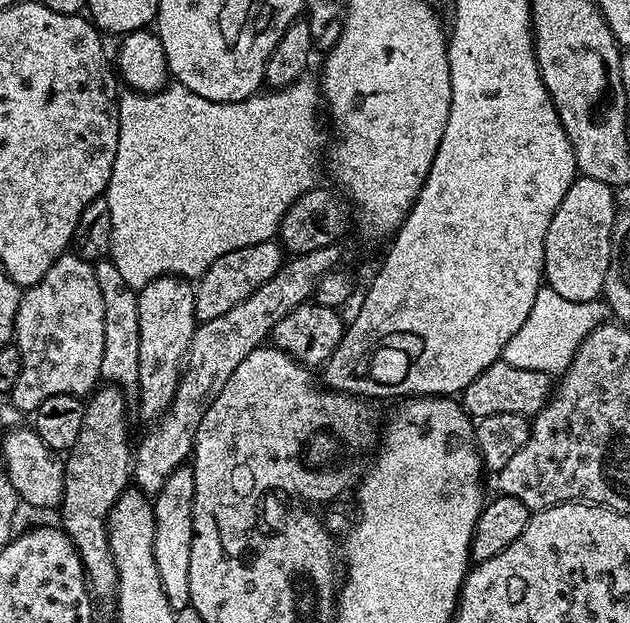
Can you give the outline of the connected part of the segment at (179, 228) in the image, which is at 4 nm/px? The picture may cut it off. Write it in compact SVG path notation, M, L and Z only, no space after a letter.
M301 78L293 82L293 84L287 84L284 88L279 90L264 90L259 94L252 96L249 100L243 100L242 102L210 102L210 98L202 98L198 94L194 94L188 88L185 88L183 84L175 82L169 83L158 92L136 92L125 91L120 96L120 125L118 126L118 154L114 158L114 166L112 167L112 173L110 174L110 182L106 189L106 199L110 210L110 226L112 227L112 244L110 251L111 262L118 268L119 273L122 274L123 281L126 282L126 286L139 290L146 287L150 282L154 282L159 276L179 276L188 278L199 278L204 275L210 266L214 266L214 262L218 262L218 258L222 258L222 254L230 254L230 250L242 250L242 246L254 246L258 242L266 242L273 239L279 233L280 223L282 218L286 214L286 210L290 210L290 206L294 206L294 202L298 198L302 198L302 194L306 194L310 189L317 187L318 181L316 180L322 176L322 148L320 152L320 143L323 142L324 136L320 133L320 112L322 116L322 97L320 90L315 79L308 80L309 78Z

